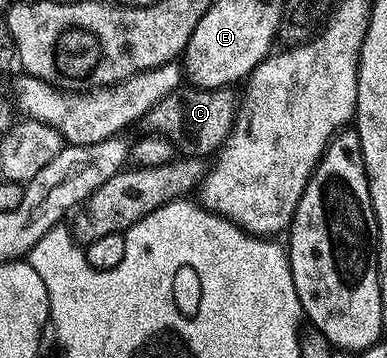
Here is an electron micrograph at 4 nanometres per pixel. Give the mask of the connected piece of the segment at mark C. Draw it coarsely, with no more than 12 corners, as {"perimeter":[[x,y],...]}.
{"perimeter":[[230,87],[170,92],[141,121],[183,158],[211,158],[235,121]]}

